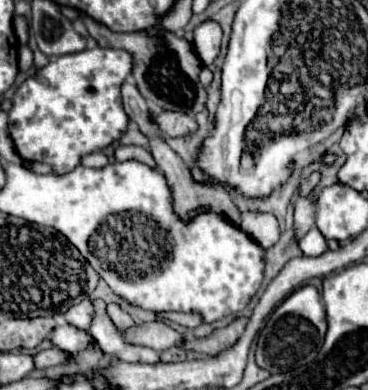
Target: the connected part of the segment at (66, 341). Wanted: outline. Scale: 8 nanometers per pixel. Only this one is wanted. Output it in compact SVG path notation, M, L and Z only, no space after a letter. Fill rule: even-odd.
M59 325L51 331L51 343L59 349L67 349L67 353L75 355L77 351L87 347L87 331L75 329L73 325Z

